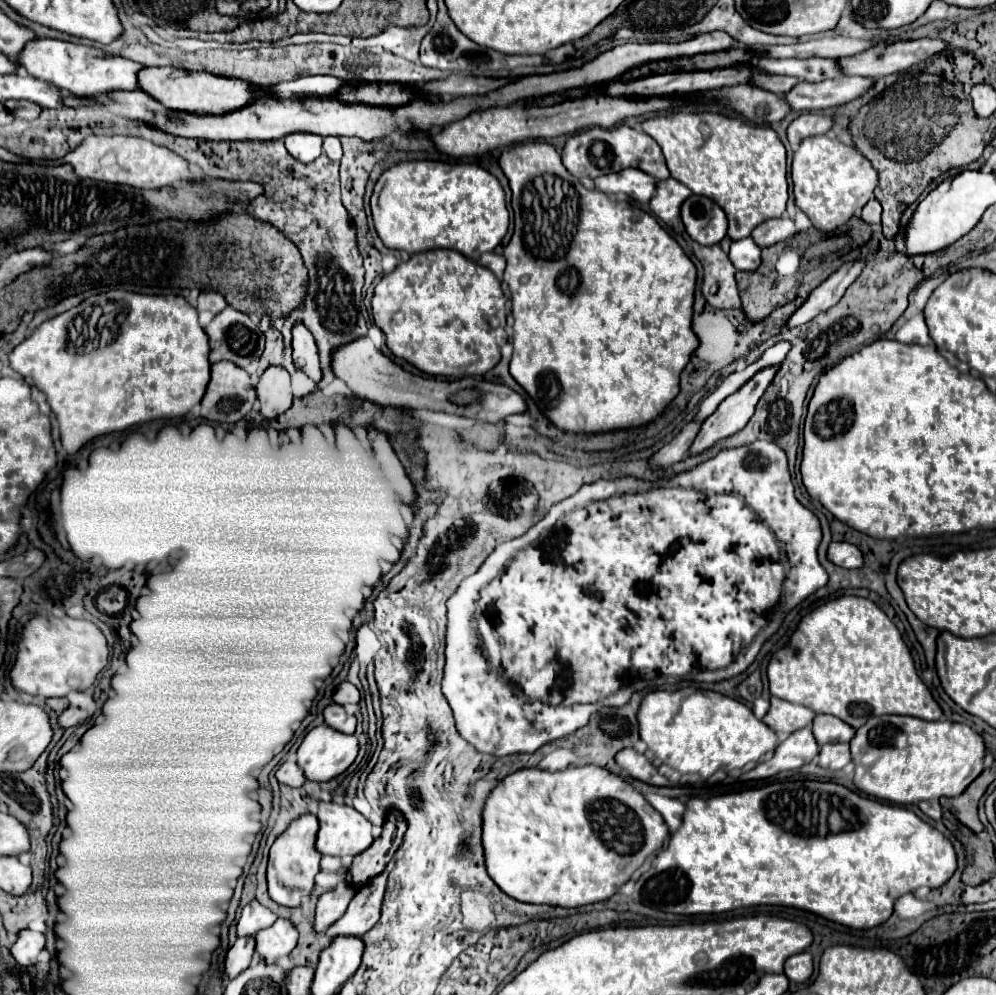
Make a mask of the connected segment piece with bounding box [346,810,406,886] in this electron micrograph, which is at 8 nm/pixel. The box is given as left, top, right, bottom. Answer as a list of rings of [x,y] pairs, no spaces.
[[[400,810],[388,812],[384,818],[382,834],[372,842],[370,848],[366,848],[366,852],[354,858],[346,874],[346,880],[356,886],[364,886],[372,876],[380,874],[386,868],[386,864],[394,858],[394,852],[400,848],[404,832],[406,832],[404,814]]]

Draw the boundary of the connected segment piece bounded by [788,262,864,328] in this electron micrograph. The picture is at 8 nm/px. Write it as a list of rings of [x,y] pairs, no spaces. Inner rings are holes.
[[[848,262],[844,264],[838,272],[834,272],[826,282],[822,282],[816,290],[812,290],[812,294],[808,296],[808,300],[804,302],[802,308],[798,308],[792,318],[788,320],[788,326],[802,326],[806,322],[810,322],[816,314],[832,308],[842,294],[846,292],[846,288],[856,280],[856,276],[862,272],[864,264],[862,262]]]

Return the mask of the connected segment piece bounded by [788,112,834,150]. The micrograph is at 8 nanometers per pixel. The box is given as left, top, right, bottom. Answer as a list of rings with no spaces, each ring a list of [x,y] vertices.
[[[800,114],[798,118],[794,118],[788,126],[788,142],[792,146],[792,150],[798,148],[798,144],[808,138],[808,136],[818,136],[818,134],[826,134],[830,128],[834,126],[834,118],[826,116],[826,114]]]

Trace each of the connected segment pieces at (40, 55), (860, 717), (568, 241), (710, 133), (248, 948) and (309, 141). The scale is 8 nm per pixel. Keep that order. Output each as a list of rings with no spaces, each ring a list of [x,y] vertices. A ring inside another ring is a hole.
[[[54,38],[30,42],[22,50],[18,62],[22,64],[22,68],[26,68],[30,76],[76,96],[96,96],[110,90],[138,90],[138,72],[144,68],[138,62],[126,60],[122,56],[106,54],[104,50],[94,46],[74,44]]]
[[[840,596],[806,614],[788,646],[772,654],[766,674],[772,696],[812,708],[816,714],[832,714],[852,728],[860,728],[868,718],[882,714],[906,714],[922,720],[940,720],[942,716],[930,690],[918,678],[910,650],[898,628],[874,602],[858,596]]]
[[[524,142],[504,150],[498,158],[504,176],[512,190],[514,210],[514,234],[504,248],[506,270],[504,280],[512,292],[512,314],[514,314],[514,354],[510,362],[512,378],[528,392],[536,402],[538,410],[566,434],[606,434],[616,430],[634,430],[646,426],[662,416],[670,402],[680,392],[680,374],[690,362],[692,352],[698,348],[698,336],[692,332],[692,306],[696,286],[696,266],[680,248],[680,244],[644,210],[630,206],[628,202],[612,202],[598,190],[586,190],[578,178],[570,176],[560,162],[560,154],[552,144],[546,142]]]
[[[668,112],[642,122],[642,130],[652,136],[664,152],[670,176],[686,184],[694,194],[712,198],[728,216],[728,236],[740,240],[768,218],[778,218],[786,210],[786,150],[778,134],[770,126],[750,124],[718,112]]]
[[[240,936],[226,954],[226,978],[234,978],[242,970],[246,970],[252,962],[254,950],[256,950],[254,936]]]
[[[294,132],[284,138],[286,150],[300,162],[312,162],[322,154],[322,136],[310,132]]]

